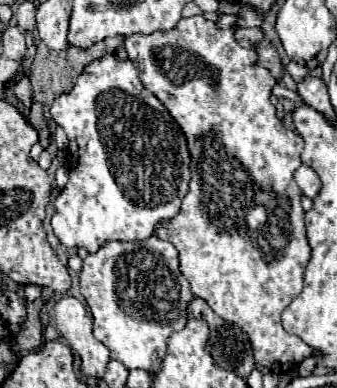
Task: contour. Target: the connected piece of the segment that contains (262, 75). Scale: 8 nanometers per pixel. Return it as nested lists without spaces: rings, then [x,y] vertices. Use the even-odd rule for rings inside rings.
[[[193,16],[193,18],[181,18],[179,24],[169,30],[169,32],[155,32],[155,34],[149,34],[149,36],[143,36],[143,34],[133,34],[133,36],[127,36],[125,38],[125,44],[115,52],[117,58],[121,60],[131,60],[139,74],[141,74],[141,82],[143,86],[153,92],[161,102],[163,106],[169,110],[169,114],[175,118],[175,122],[181,126],[181,130],[185,132],[185,138],[187,138],[187,146],[189,146],[189,152],[191,152],[191,182],[189,182],[189,192],[185,194],[183,202],[181,202],[181,210],[175,218],[167,220],[167,222],[161,222],[155,226],[155,236],[161,238],[161,240],[167,240],[171,242],[177,252],[179,252],[179,262],[181,262],[181,274],[189,280],[191,284],[191,292],[193,296],[197,298],[203,298],[217,316],[221,316],[223,320],[235,324],[241,332],[247,334],[249,342],[251,342],[251,348],[253,348],[253,356],[255,356],[255,362],[269,368],[269,370],[283,370],[289,372],[293,368],[299,366],[299,362],[307,356],[315,356],[313,348],[309,348],[299,336],[293,336],[289,332],[283,330],[281,326],[281,312],[285,310],[285,306],[301,292],[303,288],[303,272],[305,272],[305,264],[307,260],[311,258],[311,248],[307,244],[307,236],[305,236],[305,224],[303,224],[303,208],[301,208],[301,190],[299,186],[293,182],[293,172],[301,166],[301,150],[303,150],[303,138],[289,130],[277,116],[275,116],[275,108],[273,104],[269,102],[269,96],[271,96],[271,88],[277,84],[275,78],[269,74],[269,70],[261,68],[261,66],[255,66],[255,60],[257,60],[257,54],[253,48],[243,48],[239,46],[239,42],[235,40],[235,30],[233,28],[215,28],[215,22],[209,22],[205,20],[203,16]]]

